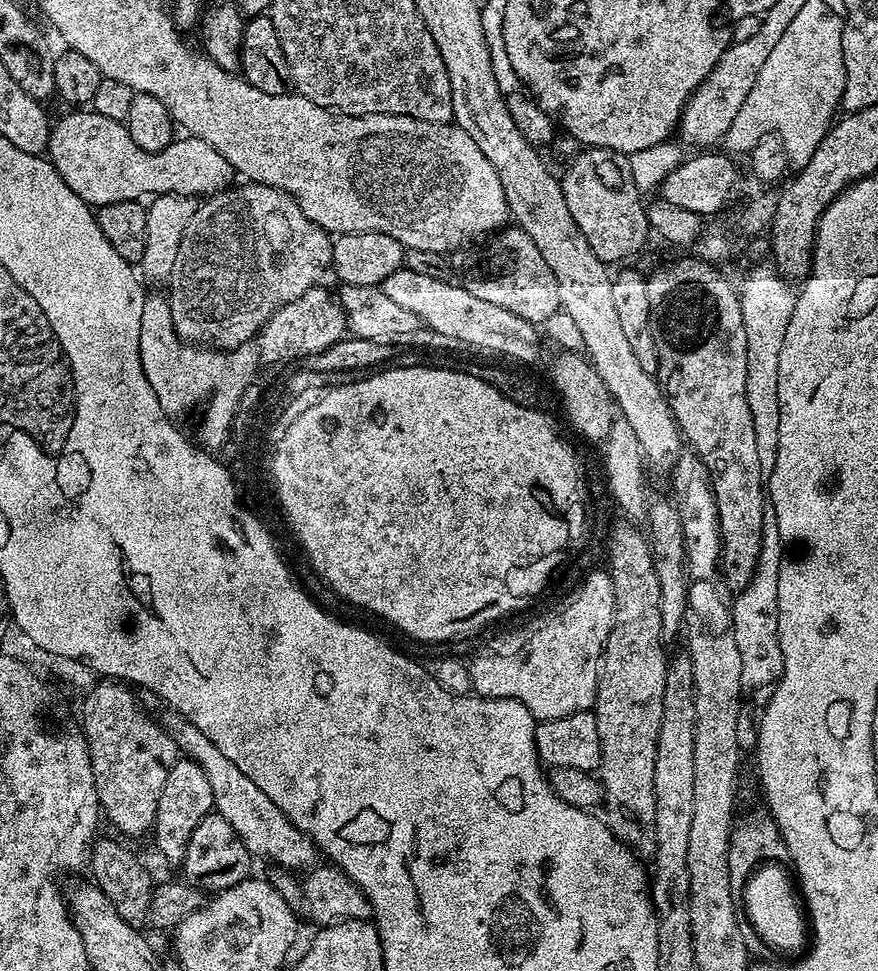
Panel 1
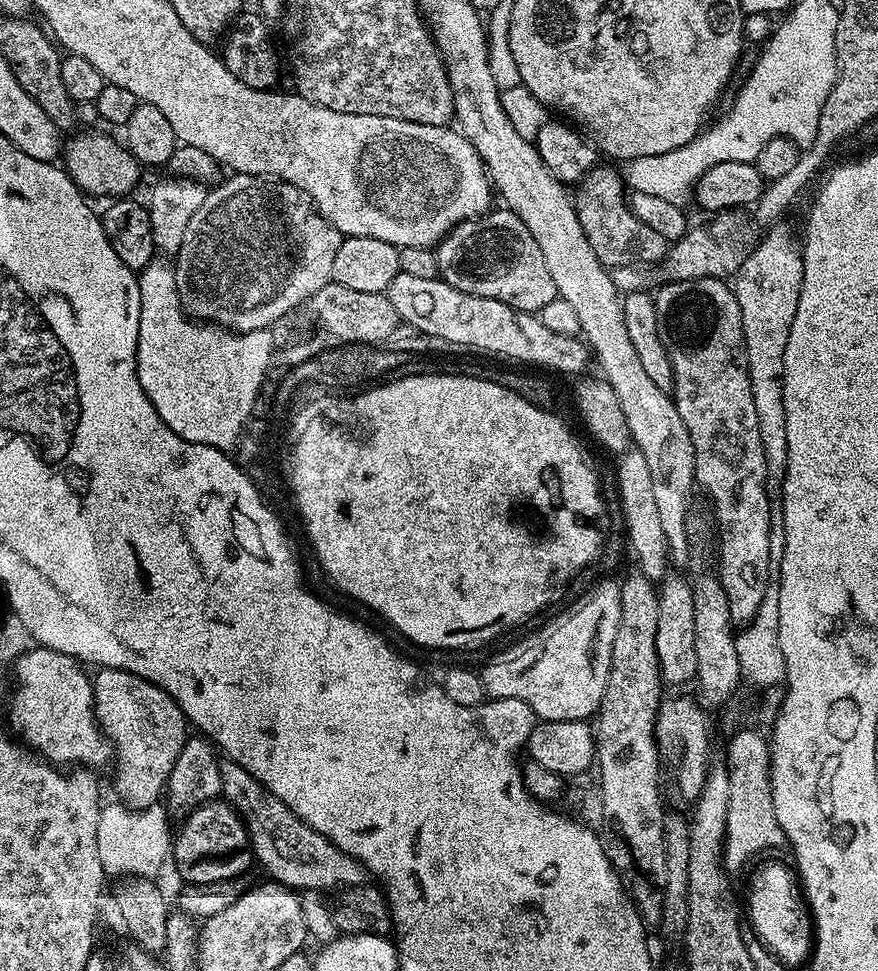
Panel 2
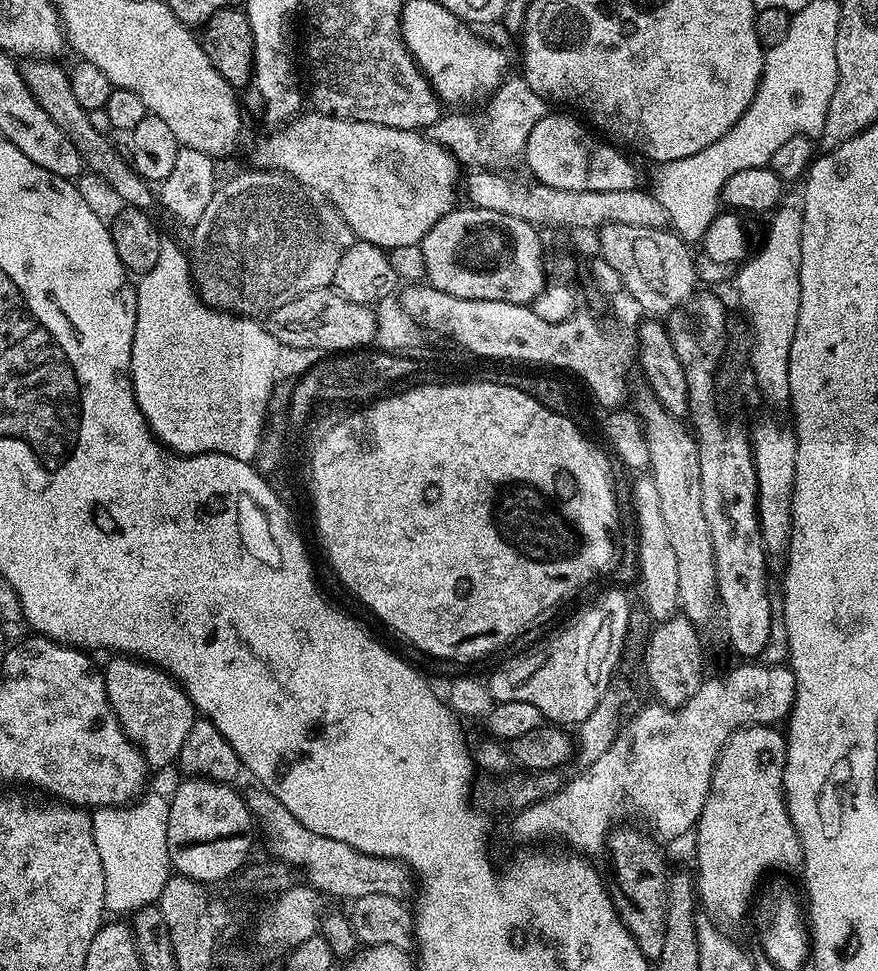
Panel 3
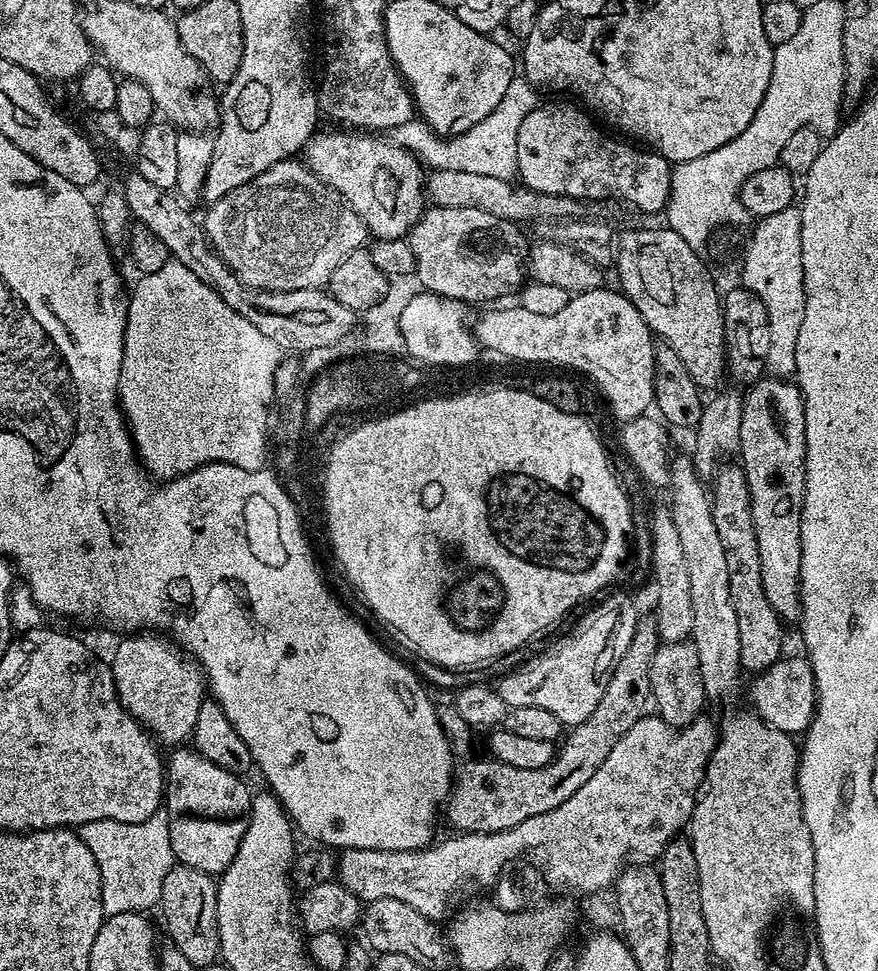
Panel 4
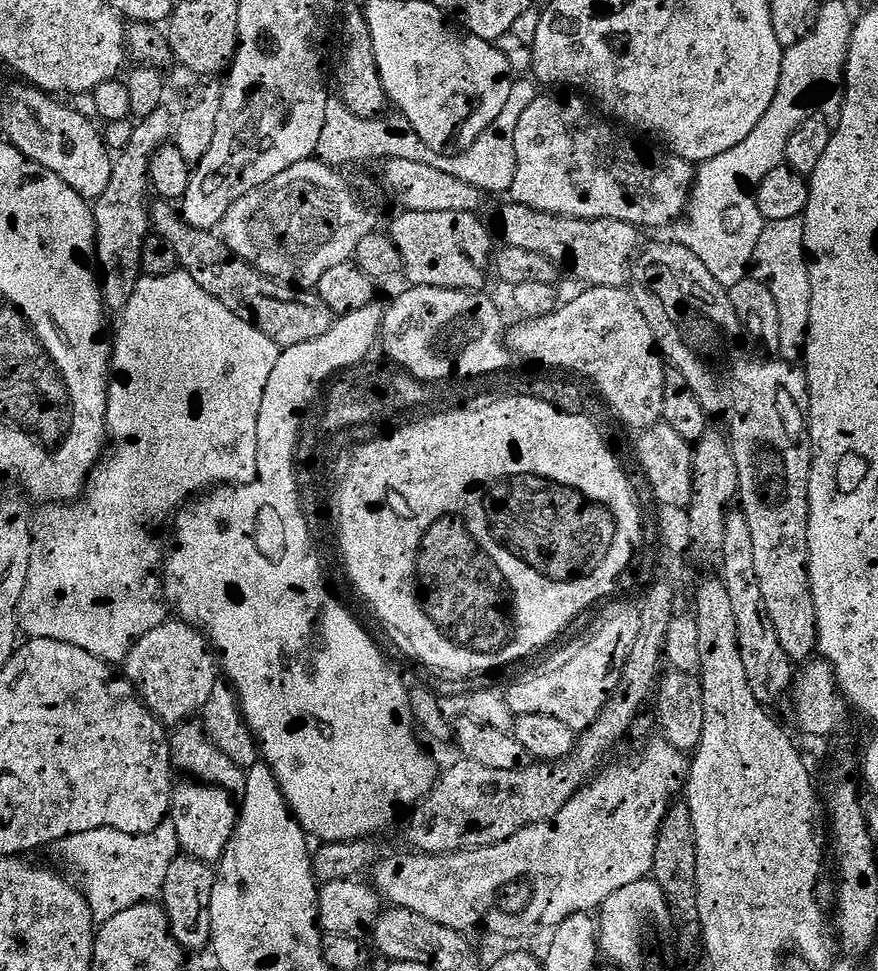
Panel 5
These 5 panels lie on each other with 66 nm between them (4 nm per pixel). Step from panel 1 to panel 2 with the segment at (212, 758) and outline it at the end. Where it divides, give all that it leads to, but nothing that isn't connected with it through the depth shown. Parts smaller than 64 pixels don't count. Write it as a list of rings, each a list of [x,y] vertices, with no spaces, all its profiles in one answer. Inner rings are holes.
[[[227,758],[220,760],[220,787],[223,799],[232,805],[240,815],[244,828],[248,832],[248,842],[252,845],[252,855],[257,865],[272,871],[271,879],[278,884],[285,884],[293,890],[314,888],[343,890],[363,885],[366,879],[364,867],[358,860],[350,858],[330,838],[318,834],[306,822],[298,819],[262,782],[258,782],[242,766]]]

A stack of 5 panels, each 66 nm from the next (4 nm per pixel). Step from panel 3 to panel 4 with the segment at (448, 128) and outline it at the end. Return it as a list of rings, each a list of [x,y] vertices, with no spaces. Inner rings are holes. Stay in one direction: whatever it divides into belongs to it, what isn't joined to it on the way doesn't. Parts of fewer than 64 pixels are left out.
[[[516,74],[510,86],[506,86],[506,94],[502,94],[502,102],[494,106],[494,110],[482,122],[470,126],[461,136],[454,136],[449,139],[446,136],[438,136],[425,120],[414,118],[410,122],[402,122],[402,126],[391,129],[390,139],[399,148],[405,148],[410,154],[417,156],[417,159],[429,169],[435,170],[466,170],[466,174],[486,174],[486,178],[500,178],[512,180],[517,175],[518,166],[518,130],[522,130],[522,122],[526,122],[526,114],[530,114],[538,107],[537,89],[533,88],[523,75]]]

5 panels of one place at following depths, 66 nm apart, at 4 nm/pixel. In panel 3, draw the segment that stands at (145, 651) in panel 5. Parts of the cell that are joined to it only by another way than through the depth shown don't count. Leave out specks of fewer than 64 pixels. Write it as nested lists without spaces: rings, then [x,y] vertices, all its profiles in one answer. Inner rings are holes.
[[[116,654],[108,665],[103,665],[106,698],[132,743],[140,749],[149,769],[164,768],[177,763],[182,742],[190,734],[190,726],[198,719],[196,707],[184,693],[177,680],[167,672],[134,656]]]

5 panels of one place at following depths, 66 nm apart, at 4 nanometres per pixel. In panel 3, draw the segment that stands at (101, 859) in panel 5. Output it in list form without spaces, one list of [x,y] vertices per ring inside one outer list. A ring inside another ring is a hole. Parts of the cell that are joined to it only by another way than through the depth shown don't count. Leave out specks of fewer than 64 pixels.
[[[145,795],[139,802],[133,802],[122,808],[98,808],[91,813],[94,846],[98,846],[98,858],[102,858],[102,874],[106,878],[105,909],[109,913],[125,912],[131,914],[137,908],[147,904],[156,904],[162,894],[162,886],[166,886],[172,863],[168,857],[166,846],[166,830],[168,829],[169,797]]]

